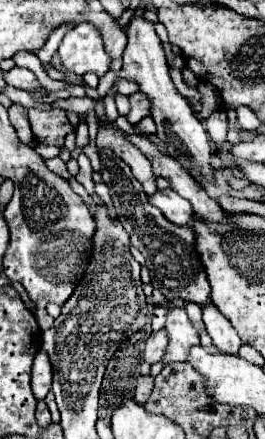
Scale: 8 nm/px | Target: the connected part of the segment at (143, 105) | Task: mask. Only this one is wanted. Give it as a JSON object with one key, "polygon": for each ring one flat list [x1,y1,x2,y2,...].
{"polygon":[[143,93,131,95,131,113,127,115,127,121,139,123,147,115,151,115,151,103,147,101,147,97,143,97]]}

